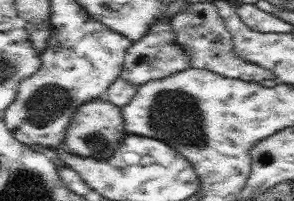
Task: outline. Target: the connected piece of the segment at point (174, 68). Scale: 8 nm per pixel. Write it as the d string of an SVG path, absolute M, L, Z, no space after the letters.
M169 16L160 18L158 22L147 31L143 39L132 44L124 59L123 70L120 74L121 78L139 87L150 80L159 80L166 76L189 70L189 55L187 55L187 51L185 51L181 45L177 45L170 20L171 17Z

